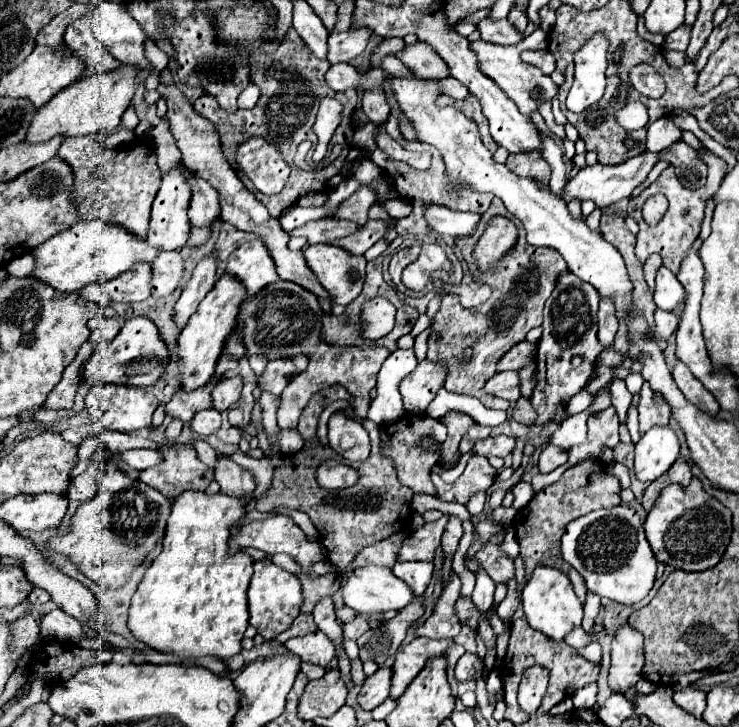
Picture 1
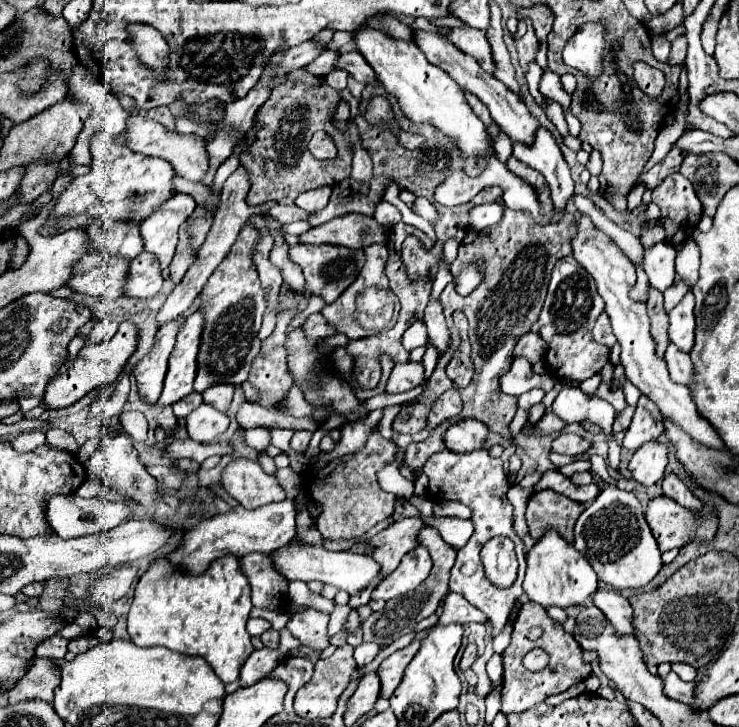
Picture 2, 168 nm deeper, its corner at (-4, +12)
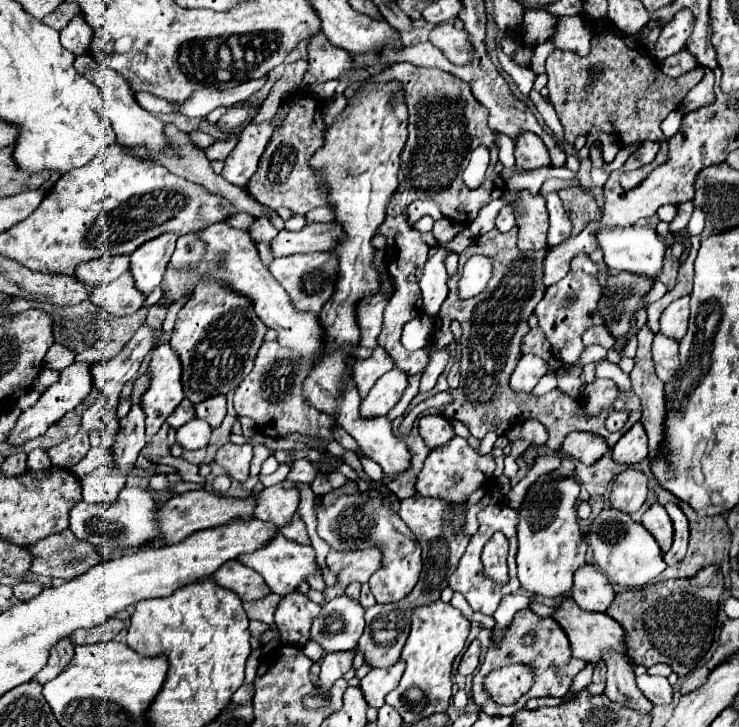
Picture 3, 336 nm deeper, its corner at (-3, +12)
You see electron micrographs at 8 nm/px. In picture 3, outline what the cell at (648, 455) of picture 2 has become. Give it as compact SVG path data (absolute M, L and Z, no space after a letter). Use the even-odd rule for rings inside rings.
M628 468L614 480L608 496L610 502L608 506L624 514L634 514L640 510L646 496L648 496L648 478L642 472Z

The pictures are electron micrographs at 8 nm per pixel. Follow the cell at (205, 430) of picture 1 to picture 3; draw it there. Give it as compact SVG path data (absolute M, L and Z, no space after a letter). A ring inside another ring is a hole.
M194 418L176 430L176 442L184 450L200 450L200 448L208 446L210 434L212 434L212 428L208 426L208 422Z

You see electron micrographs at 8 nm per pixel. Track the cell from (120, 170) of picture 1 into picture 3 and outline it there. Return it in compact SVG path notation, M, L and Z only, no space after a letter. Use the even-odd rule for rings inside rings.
M102 256L98 260L90 260L80 264L76 270L76 278L82 280L88 288L98 288L98 284L110 284L118 276L128 270L128 256Z

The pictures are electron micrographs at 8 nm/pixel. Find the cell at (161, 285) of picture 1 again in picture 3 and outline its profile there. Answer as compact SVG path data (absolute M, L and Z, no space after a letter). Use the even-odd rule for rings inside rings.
M126 272L124 276L106 286L94 288L90 294L90 302L112 316L134 314L144 304L144 300L146 296L142 296L142 292L136 290L130 272Z

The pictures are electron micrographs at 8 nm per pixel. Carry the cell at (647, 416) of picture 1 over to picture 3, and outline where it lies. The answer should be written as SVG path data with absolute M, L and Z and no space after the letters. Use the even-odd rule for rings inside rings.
M634 424L612 448L612 460L620 466L640 464L648 456L648 438L642 424Z

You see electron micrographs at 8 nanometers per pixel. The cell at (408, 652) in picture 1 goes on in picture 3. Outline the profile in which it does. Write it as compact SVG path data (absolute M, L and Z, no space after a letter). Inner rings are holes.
M400 660L396 666L392 668L372 668L362 680L360 680L360 690L362 696L366 698L368 706L372 708L380 708L384 704L384 696L394 690L402 678L404 672L404 662Z

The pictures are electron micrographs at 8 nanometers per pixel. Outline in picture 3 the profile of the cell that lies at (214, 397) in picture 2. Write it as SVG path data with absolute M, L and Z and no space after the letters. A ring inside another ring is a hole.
M212 396L202 404L196 404L196 418L202 418L210 428L218 428L226 416L226 396Z

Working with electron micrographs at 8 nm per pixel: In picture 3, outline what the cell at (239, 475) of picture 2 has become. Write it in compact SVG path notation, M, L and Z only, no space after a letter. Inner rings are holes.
M284 484L264 488L260 494L252 496L256 498L256 518L266 524L274 524L278 530L292 522L300 502L298 490L286 488Z

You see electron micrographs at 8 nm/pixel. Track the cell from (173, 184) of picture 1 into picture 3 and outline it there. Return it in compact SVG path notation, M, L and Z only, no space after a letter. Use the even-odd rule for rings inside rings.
M164 234L158 236L146 244L142 244L134 254L130 254L130 272L134 276L136 288L144 294L150 296L154 288L162 282L166 264L174 252L176 244L174 234Z

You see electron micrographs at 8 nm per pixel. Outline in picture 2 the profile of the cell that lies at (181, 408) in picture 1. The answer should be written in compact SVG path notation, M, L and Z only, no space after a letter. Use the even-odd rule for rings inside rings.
M191 392L189 396L185 396L183 400L173 404L173 412L177 418L187 418L201 402L203 402L203 396L199 392Z

